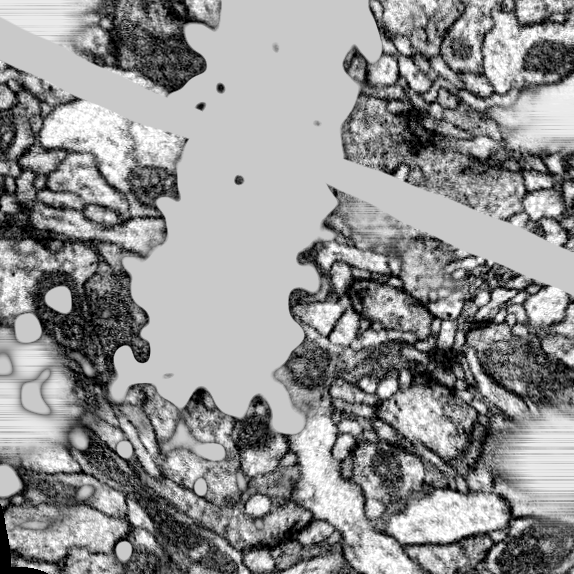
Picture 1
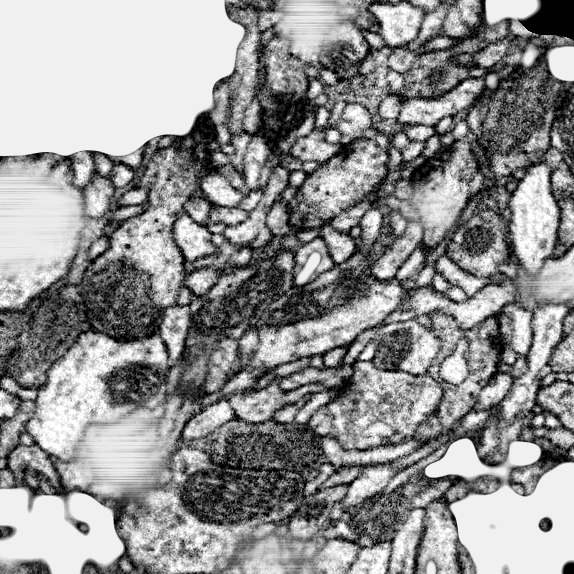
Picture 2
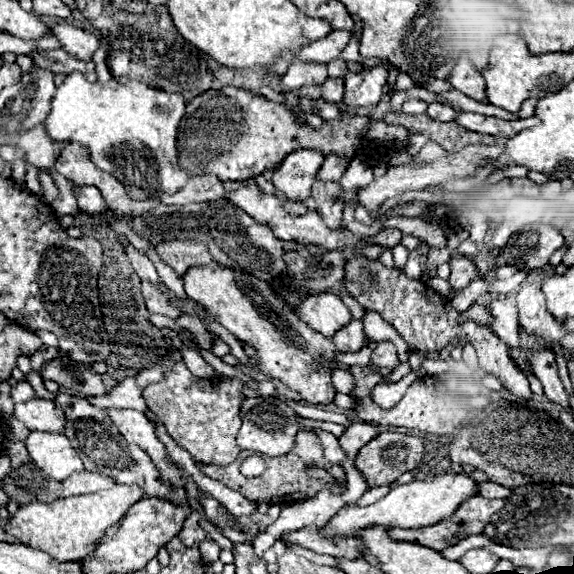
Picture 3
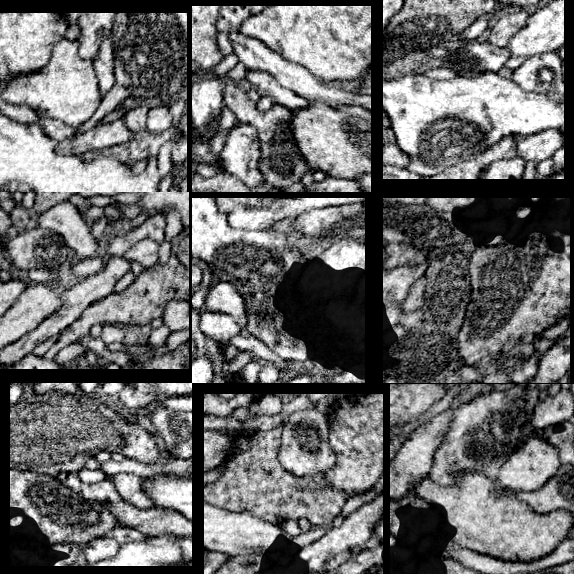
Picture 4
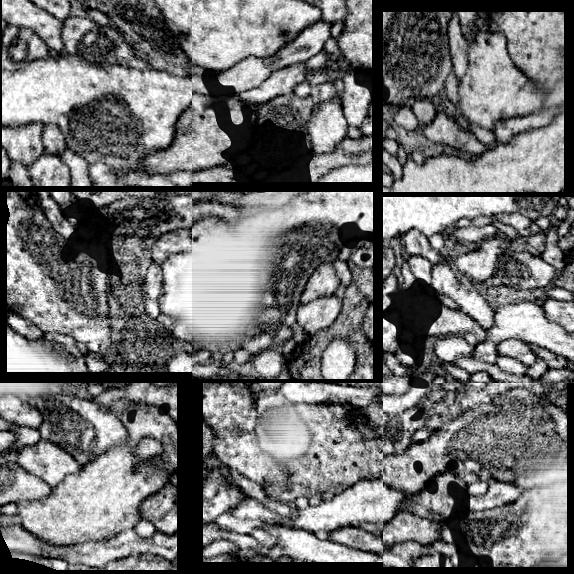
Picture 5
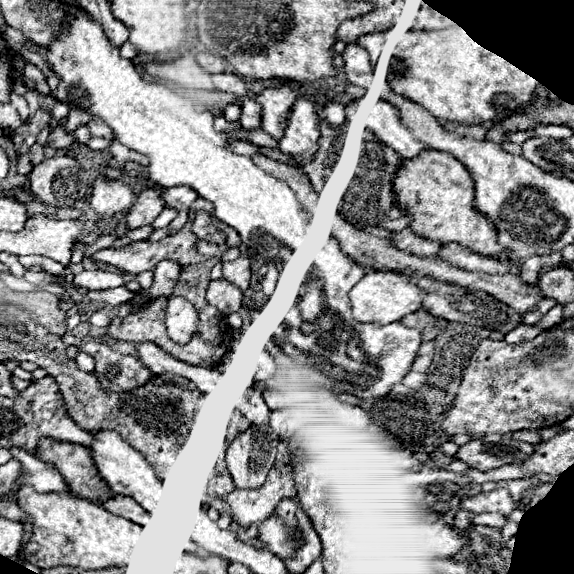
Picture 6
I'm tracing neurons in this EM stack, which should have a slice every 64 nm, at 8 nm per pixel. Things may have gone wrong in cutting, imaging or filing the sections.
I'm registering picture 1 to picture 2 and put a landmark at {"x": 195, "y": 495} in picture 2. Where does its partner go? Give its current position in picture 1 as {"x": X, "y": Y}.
{"x": 51, "y": 275}

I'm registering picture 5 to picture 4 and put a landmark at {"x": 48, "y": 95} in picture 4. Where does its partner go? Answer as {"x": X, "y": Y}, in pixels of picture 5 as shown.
{"x": 508, "y": 92}

